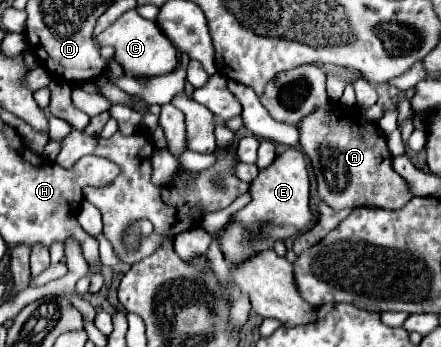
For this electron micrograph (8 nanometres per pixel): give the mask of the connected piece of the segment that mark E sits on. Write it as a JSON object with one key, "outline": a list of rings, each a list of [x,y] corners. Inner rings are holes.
{"outline":[[[290,147],[282,155],[278,155],[272,165],[258,173],[258,177],[250,185],[250,191],[252,201],[234,215],[234,221],[228,225],[228,231],[220,241],[224,257],[228,257],[232,265],[264,249],[272,249],[278,239],[286,241],[290,235],[300,233],[312,217],[308,207],[310,179],[305,154],[300,149]]]}

